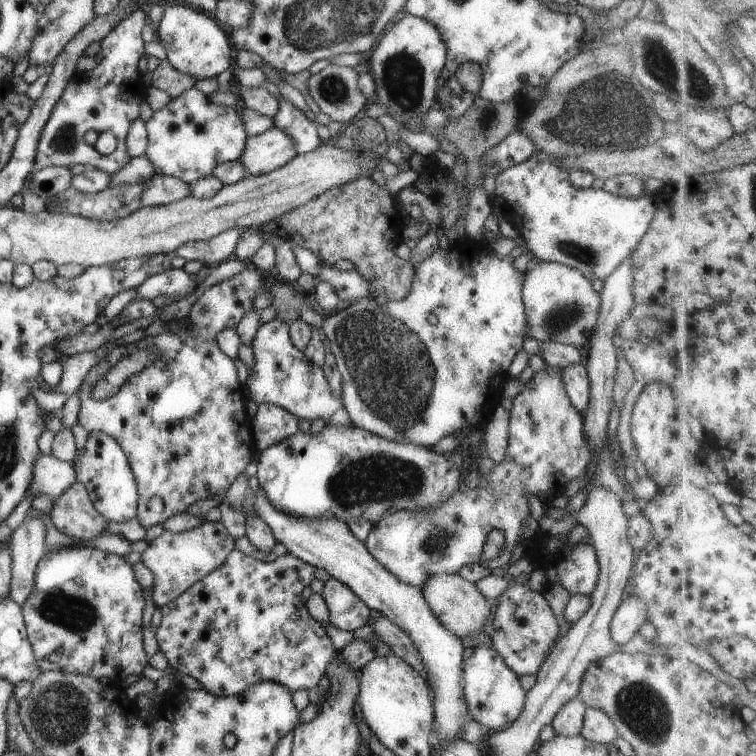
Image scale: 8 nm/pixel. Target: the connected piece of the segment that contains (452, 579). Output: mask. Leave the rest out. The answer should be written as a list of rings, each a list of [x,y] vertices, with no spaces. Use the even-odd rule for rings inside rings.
[[[437,575],[422,587],[424,597],[440,623],[457,638],[463,639],[480,632],[488,632],[494,604],[482,596],[474,583],[463,580],[462,576]]]

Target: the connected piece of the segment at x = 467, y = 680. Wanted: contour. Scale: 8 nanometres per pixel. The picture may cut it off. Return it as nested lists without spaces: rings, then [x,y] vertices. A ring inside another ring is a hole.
[[[476,647],[463,663],[465,700],[471,718],[487,733],[501,731],[514,723],[521,716],[527,698],[519,674],[505,664],[494,648]]]

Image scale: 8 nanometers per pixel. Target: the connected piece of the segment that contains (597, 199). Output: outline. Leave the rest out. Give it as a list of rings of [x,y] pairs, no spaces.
[[[539,149],[528,160],[504,170],[496,177],[492,201],[495,208],[512,222],[538,261],[559,263],[577,269],[590,281],[605,281],[620,262],[632,256],[657,212],[654,198],[647,195],[634,199],[617,196],[603,189],[575,188],[570,183],[569,172],[557,164],[556,158]]]

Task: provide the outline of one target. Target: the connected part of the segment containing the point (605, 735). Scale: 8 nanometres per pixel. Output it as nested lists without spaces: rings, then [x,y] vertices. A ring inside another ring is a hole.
[[[593,707],[585,711],[580,735],[585,740],[608,746],[618,737],[612,720],[602,710]]]

